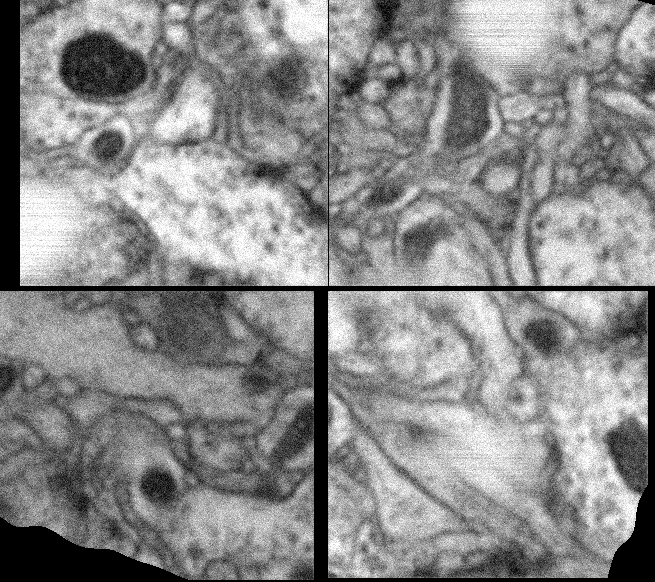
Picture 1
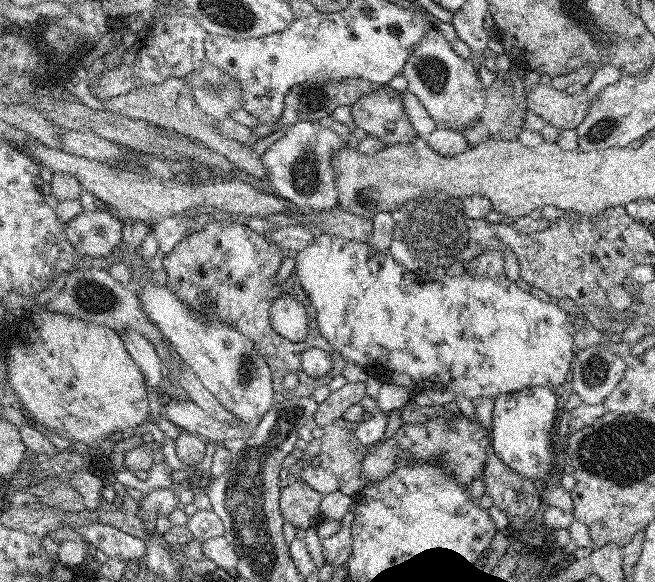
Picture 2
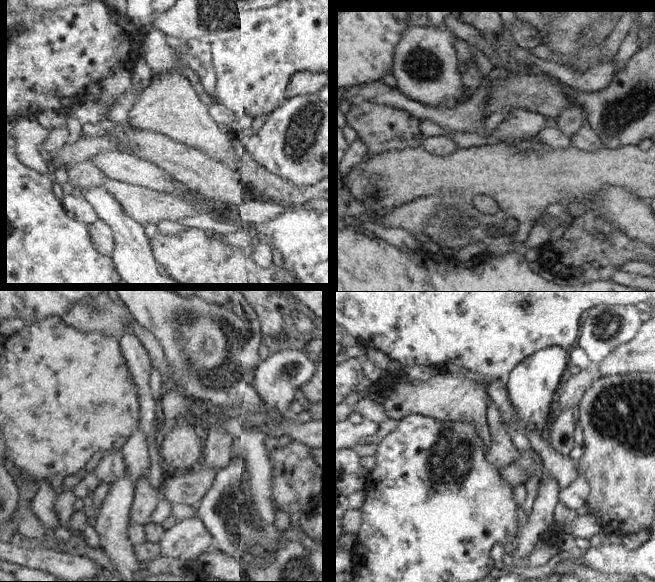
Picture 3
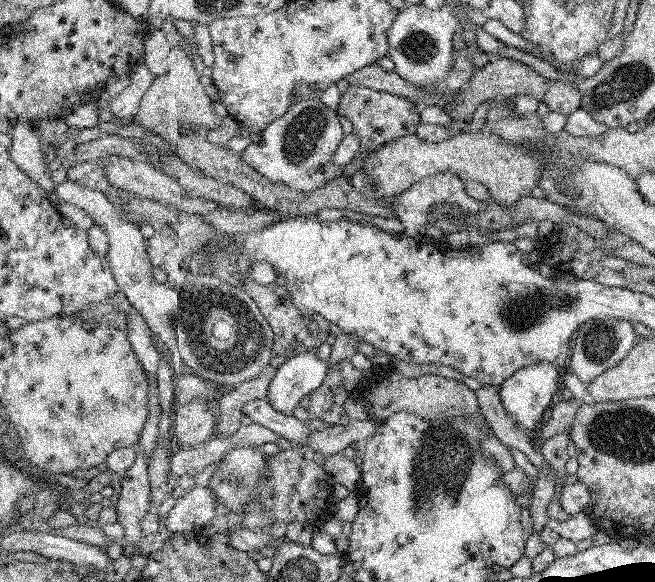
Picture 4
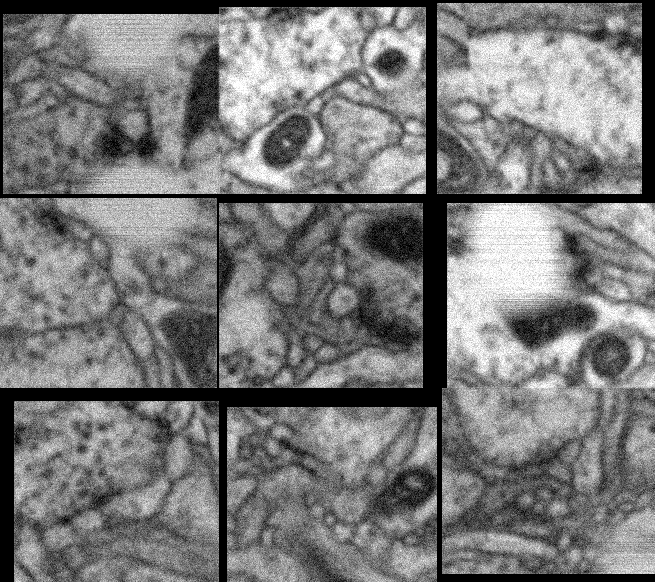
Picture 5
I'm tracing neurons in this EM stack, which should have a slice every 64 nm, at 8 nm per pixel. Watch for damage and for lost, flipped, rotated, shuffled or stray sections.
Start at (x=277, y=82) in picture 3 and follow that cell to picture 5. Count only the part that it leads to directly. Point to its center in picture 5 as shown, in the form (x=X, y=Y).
(x=253, y=70)

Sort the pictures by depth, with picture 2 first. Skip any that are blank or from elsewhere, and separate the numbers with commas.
2, 1, 3, 4, 5

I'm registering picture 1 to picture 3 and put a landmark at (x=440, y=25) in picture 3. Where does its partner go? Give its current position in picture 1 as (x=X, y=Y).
(x=133, y=525)

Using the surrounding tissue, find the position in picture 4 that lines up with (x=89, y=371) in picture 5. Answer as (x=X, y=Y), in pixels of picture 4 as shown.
(x=86, y=362)

